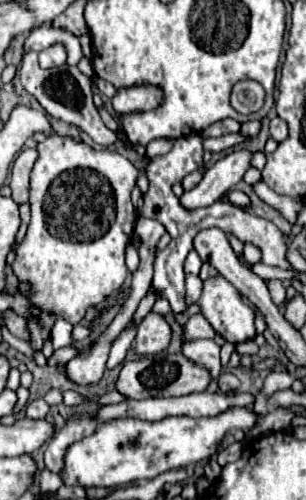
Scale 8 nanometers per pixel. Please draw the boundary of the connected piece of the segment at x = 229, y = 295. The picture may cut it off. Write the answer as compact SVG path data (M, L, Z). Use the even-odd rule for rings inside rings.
M208 278L198 304L206 320L224 340L238 344L254 338L254 308L226 278Z

